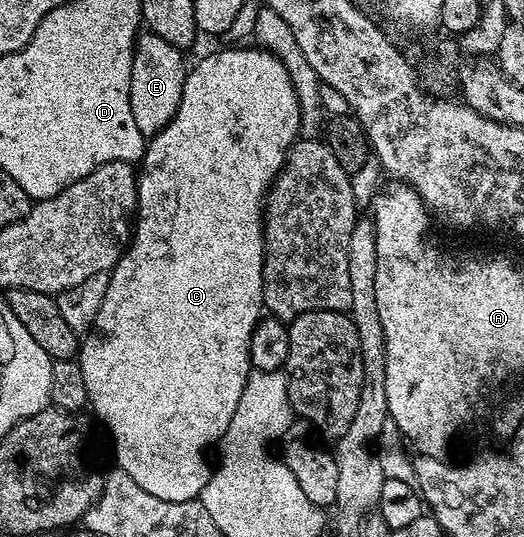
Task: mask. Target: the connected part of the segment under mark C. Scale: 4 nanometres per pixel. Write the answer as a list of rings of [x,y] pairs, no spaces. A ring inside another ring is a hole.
[[[255,45],[250,46],[215,51],[212,55],[205,56],[195,68],[192,66],[184,81],[184,91],[181,93],[175,116],[159,132],[146,140],[141,170],[137,175],[137,218],[133,223],[131,237],[126,251],[108,274],[107,287],[104,289],[100,308],[97,309],[93,329],[86,332],[77,352],[81,373],[85,373],[85,389],[90,410],[95,410],[94,418],[99,418],[107,426],[107,431],[115,442],[118,470],[128,474],[146,493],[151,493],[163,501],[189,502],[202,496],[205,485],[211,480],[213,470],[212,464],[207,464],[207,455],[203,450],[210,443],[211,446],[218,444],[225,429],[229,429],[233,409],[237,409],[237,401],[241,401],[241,389],[245,389],[245,381],[253,370],[249,357],[249,341],[264,310],[263,205],[267,188],[283,167],[288,149],[300,138],[297,93],[293,93],[293,81],[289,81],[285,65],[281,65],[281,61],[273,57],[273,53]]]

